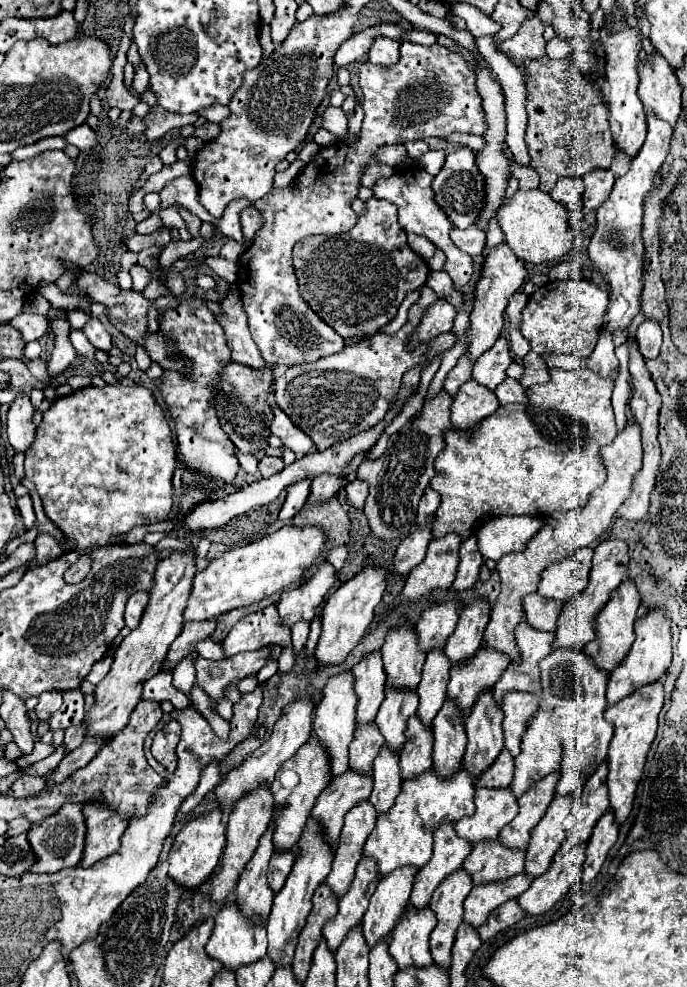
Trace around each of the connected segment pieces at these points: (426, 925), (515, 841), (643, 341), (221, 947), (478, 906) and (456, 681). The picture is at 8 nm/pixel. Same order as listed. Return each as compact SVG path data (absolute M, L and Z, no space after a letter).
M408 905L408 913L404 915L404 921L396 925L390 937L390 955L398 963L398 969L404 971L408 967L430 967L432 955L430 955L430 945L428 945L428 935L436 927L436 917L428 909L424 913L416 913Z
M552 773L546 777L546 781L540 781L540 785L528 789L524 797L518 799L520 811L518 815L500 831L500 845L508 849L526 849L530 843L532 829L538 825L538 821L546 815L546 809L550 801L554 799L554 787L558 781L558 773Z
M646 319L638 331L636 331L636 341L638 341L638 349L646 359L654 359L660 353L660 345L662 345L662 329L660 323L654 319Z
M228 903L216 915L216 925L214 925L212 937L206 945L206 953L212 959L220 961L222 967L228 969L228 971L238 971L240 967L258 963L260 959L266 957L264 925L248 925L248 921L244 921L244 915L236 909L236 903Z
M520 873L516 877L510 877L508 881L498 881L496 885L474 887L464 901L464 923L470 927L480 927L494 909L522 895L530 887L530 883L532 879Z
M480 649L464 669L452 669L448 683L448 699L454 701L460 713L470 713L480 693L490 691L502 673L508 669L508 657Z

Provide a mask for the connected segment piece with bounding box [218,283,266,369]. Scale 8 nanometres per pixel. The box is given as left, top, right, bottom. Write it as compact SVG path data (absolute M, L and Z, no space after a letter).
M230 283L230 289L222 299L222 309L224 309L224 315L218 315L218 321L226 331L228 347L232 351L232 361L240 365L248 365L252 369L262 369L266 361L262 359L260 349L256 347L248 331L248 317L244 313L240 289L236 283Z

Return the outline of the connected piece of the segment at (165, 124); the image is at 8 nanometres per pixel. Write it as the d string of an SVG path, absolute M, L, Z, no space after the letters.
M160 105L152 107L152 111L146 115L146 139L152 143L162 137L162 133L173 128L180 128L186 124L194 124L199 117L198 113L176 115L164 111Z

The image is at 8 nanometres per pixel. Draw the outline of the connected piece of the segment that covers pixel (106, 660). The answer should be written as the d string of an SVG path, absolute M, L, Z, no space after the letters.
M104 655L94 667L92 667L92 671L90 671L90 675L86 677L90 683L100 683L102 679L104 679L104 675L110 671L110 667L112 665L112 657L110 655Z

